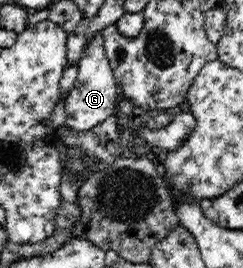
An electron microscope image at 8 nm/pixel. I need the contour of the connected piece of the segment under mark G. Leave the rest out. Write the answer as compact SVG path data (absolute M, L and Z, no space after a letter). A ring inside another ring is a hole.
M96 32L86 44L82 57L79 61L78 77L74 87L65 99L66 123L65 125L81 132L92 129L102 121L115 114L121 92L116 83L112 66L106 57L101 32Z

